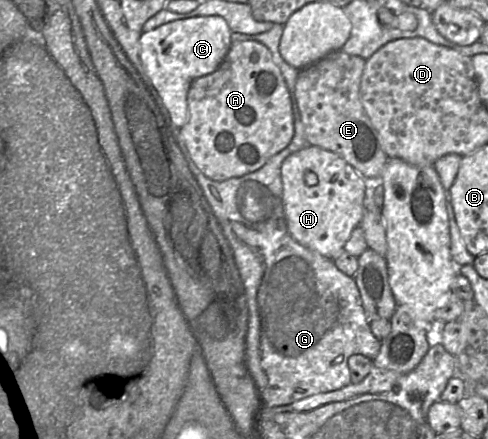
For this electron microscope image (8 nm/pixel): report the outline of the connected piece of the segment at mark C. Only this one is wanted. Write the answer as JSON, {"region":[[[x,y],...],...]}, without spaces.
{"region":[[[220,16],[172,21],[141,34],[141,61],[146,86],[173,126],[181,128],[187,122],[187,96],[192,83],[220,66],[232,46],[231,35],[227,22]]]}

